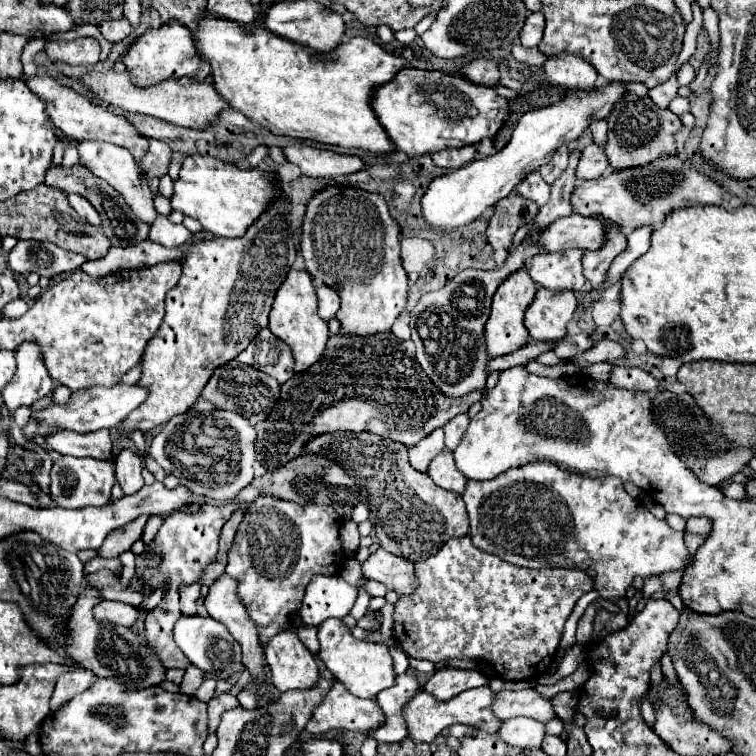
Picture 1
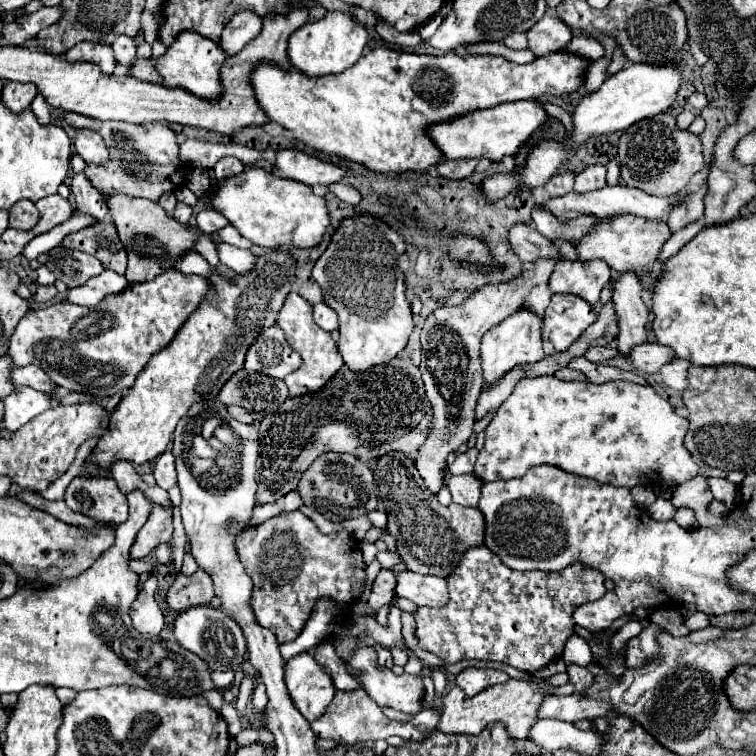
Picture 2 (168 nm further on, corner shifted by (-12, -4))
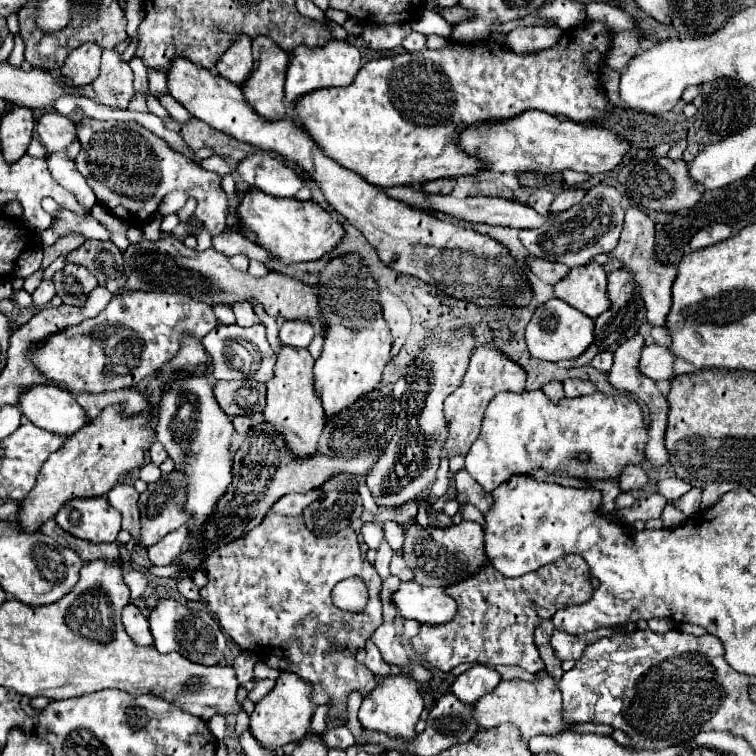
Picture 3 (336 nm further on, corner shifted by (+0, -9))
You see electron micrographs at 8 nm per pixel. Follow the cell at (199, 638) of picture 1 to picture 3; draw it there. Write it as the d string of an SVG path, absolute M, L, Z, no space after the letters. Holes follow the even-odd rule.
M162 598L156 608L152 608L152 614L148 618L150 630L154 636L154 646L158 652L168 654L168 652L180 652L188 660L204 666L216 666L226 654L228 638L224 636L220 624L204 610L188 610L184 604L172 600L172 598Z

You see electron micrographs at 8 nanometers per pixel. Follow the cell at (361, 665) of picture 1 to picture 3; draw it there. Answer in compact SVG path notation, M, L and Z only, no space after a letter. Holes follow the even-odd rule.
M398 674L398 676L388 676L384 680L380 680L372 688L372 692L368 692L368 696L364 696L364 702L358 712L358 720L364 728L380 730L390 736L404 736L406 740L410 740L416 736L414 726L416 726L422 710L424 710L424 702L420 696L420 686L416 684L416 680L412 676Z

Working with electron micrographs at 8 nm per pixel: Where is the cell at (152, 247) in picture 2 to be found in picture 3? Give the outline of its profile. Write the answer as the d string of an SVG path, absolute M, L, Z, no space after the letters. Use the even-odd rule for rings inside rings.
M164 234L160 240L150 242L150 240L140 240L138 244L130 244L124 250L124 276L126 276L126 284L124 288L120 288L120 294L124 292L132 292L132 290L154 290L154 292L182 292L188 294L190 298L198 300L198 302L206 302L206 304L228 304L232 306L236 300L258 300L264 304L266 312L272 318L286 318L286 320L296 320L296 318L306 318L312 320L318 328L322 328L322 318L320 318L320 310L318 310L318 296L316 290L312 286L304 286L300 280L270 272L266 278L252 278L248 272L238 272L234 268L230 268L230 262L224 254L220 254L214 248L208 250L194 250L184 246L182 238L176 238L172 234Z

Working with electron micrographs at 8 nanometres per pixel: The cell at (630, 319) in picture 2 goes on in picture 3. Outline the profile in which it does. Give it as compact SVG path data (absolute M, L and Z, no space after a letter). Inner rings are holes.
M636 334L614 352L614 364L610 370L610 384L618 390L630 392L632 396L636 396L640 402L644 402L650 408L650 438L646 444L646 458L650 464L662 466L668 460L668 450L664 448L664 428L668 424L668 404L666 404L666 398L660 392L660 388L656 386L656 382L648 376L642 376L642 372L638 370L638 360L640 360L642 348L644 348L644 338L640 334Z

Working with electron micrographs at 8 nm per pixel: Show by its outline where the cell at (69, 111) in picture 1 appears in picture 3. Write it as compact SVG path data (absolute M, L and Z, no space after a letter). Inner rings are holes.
M82 118L76 124L76 130L82 144L82 150L76 158L78 172L94 190L98 204L108 208L112 214L128 220L134 226L140 226L156 212L158 204L168 192L184 190L198 200L194 214L204 224L204 228L212 236L218 236L224 230L228 198L216 172L206 172L200 164L190 162L180 152L172 150L162 138L136 122L100 122Z

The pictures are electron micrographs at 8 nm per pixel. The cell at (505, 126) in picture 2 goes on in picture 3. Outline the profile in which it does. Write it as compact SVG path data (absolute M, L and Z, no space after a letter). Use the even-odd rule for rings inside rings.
M526 110L522 116L514 116L508 120L480 122L472 128L466 128L456 138L456 146L470 158L480 160L490 170L498 172L562 172L566 168L598 174L608 172L616 164L620 164L624 152L628 150L628 142L616 136L610 130L602 128L586 128L582 124L560 120L552 114L544 114L542 110Z

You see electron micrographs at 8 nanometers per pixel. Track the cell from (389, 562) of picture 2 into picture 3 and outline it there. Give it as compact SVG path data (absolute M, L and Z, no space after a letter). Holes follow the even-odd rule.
M396 556L396 558L392 558L392 564L390 564L390 574L394 574L394 576L398 576L400 580L412 580L412 572L406 572L406 566L402 566L402 562L400 562L400 558Z

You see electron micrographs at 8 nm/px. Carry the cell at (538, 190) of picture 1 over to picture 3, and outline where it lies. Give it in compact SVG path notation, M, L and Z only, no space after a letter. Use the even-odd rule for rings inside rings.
M608 184L592 186L580 204L564 210L548 224L536 230L520 230L520 240L528 248L530 256L538 256L552 262L562 262L568 268L584 266L592 256L600 252L612 252L624 222L624 210L620 208L620 192Z

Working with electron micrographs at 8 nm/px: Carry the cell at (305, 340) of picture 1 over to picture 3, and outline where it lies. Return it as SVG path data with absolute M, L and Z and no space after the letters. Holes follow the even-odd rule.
M280 344L274 378L266 384L268 404L264 408L264 420L274 424L276 432L280 432L286 438L290 450L300 458L308 458L316 452L318 436L324 428L324 408L314 390L312 366L314 366L314 358L308 348L288 348Z

